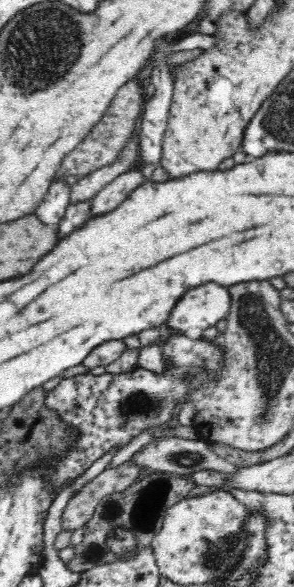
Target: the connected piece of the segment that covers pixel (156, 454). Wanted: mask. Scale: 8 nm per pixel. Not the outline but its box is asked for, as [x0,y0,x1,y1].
[131,438,239,478]

